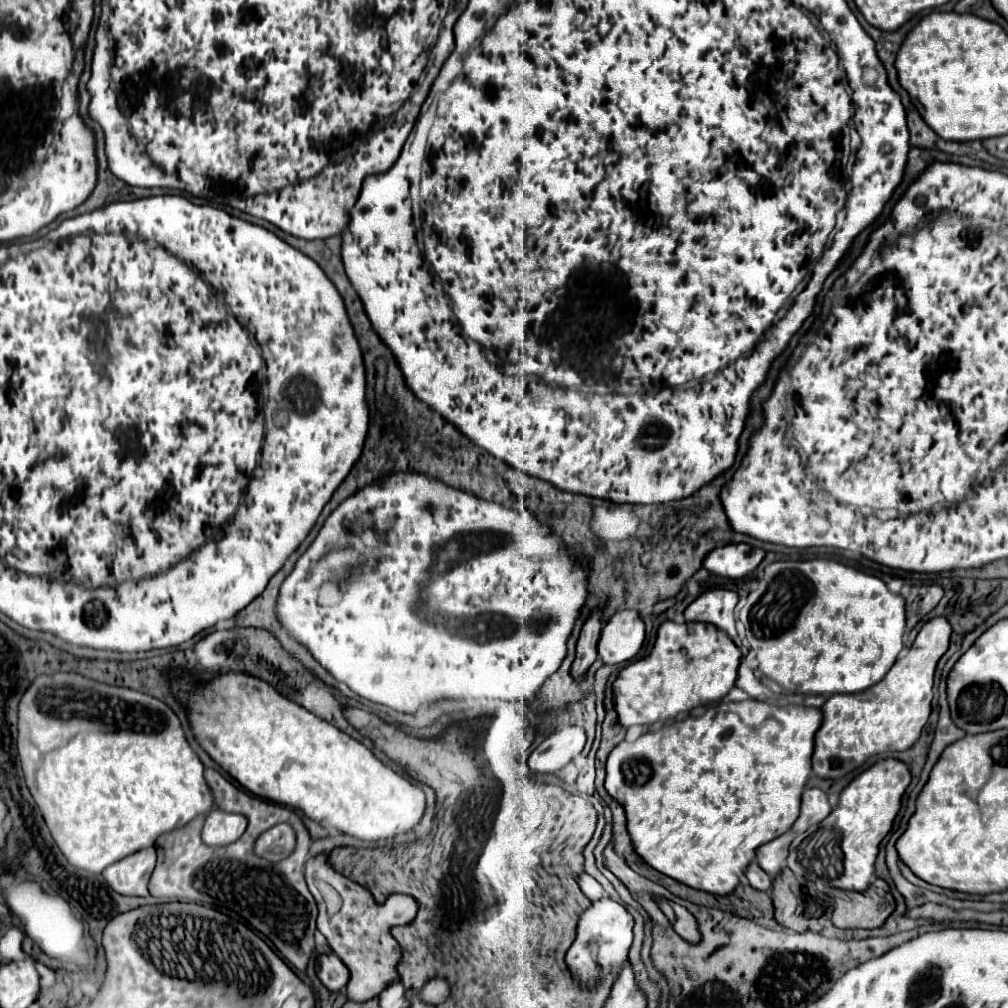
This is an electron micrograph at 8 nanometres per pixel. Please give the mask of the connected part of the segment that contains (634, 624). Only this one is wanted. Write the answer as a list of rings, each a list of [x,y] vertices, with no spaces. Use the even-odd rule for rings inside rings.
[[[635,610],[615,614],[601,632],[597,650],[605,664],[623,664],[635,658],[645,640],[645,624]]]

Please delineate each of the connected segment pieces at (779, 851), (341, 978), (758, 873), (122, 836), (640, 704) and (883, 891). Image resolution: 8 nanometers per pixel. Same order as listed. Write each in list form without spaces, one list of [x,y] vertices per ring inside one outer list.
[[[785,832],[779,838],[757,848],[755,862],[759,862],[759,866],[763,866],[763,870],[767,870],[767,874],[771,874],[771,878],[775,878],[783,870],[785,858],[787,858],[787,848],[793,838],[795,838],[793,832]]]
[[[335,954],[319,956],[319,972],[317,972],[317,976],[323,982],[323,986],[327,990],[331,990],[331,992],[339,992],[349,982],[349,970]]]
[[[755,862],[749,864],[745,876],[747,876],[749,884],[751,884],[755,890],[761,890],[761,892],[767,892],[767,894],[771,892],[771,878],[769,878]]]
[[[53,674],[53,676],[39,676],[29,688],[27,692],[23,694],[21,698],[21,704],[19,704],[19,740],[17,740],[17,752],[21,756],[21,762],[23,762],[23,772],[25,772],[25,778],[27,778],[27,786],[37,802],[37,806],[41,808],[43,812],[43,818],[51,830],[51,836],[55,840],[55,844],[61,848],[63,856],[75,866],[75,868],[81,868],[85,872],[91,872],[91,874],[101,874],[107,866],[139,852],[139,850],[145,850],[145,848],[153,848],[155,846],[155,840],[159,836],[163,836],[163,832],[173,832],[175,828],[179,826],[187,826],[191,820],[203,816],[203,830],[201,830],[201,838],[203,838],[203,844],[207,846],[227,846],[227,844],[233,844],[235,840],[241,838],[241,834],[245,832],[247,828],[247,818],[241,816],[241,814],[231,814],[231,812],[225,812],[217,806],[215,802],[215,796],[213,792],[209,790],[207,786],[207,780],[205,780],[205,768],[203,768],[203,762],[199,760],[199,756],[193,752],[187,736],[185,736],[185,730],[181,726],[181,720],[177,718],[177,714],[161,700],[153,698],[153,696],[147,696],[143,692],[135,692],[135,690],[129,690],[129,688],[117,688],[117,686],[107,686],[107,684],[101,684],[101,682],[95,682],[95,680],[89,680],[85,676],[79,676],[79,674]]]
[[[663,622],[657,630],[651,654],[623,668],[613,684],[619,722],[625,728],[633,724],[651,726],[659,720],[675,720],[677,714],[689,712],[697,706],[723,700],[735,686],[739,662],[739,648],[717,626],[703,622]]]
[[[879,878],[863,892],[831,888],[829,896],[835,902],[831,922],[837,928],[879,928],[895,908],[887,884]]]

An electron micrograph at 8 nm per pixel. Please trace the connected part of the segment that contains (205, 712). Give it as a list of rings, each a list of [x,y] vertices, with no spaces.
[[[183,674],[183,680],[177,680],[173,690],[189,708],[193,732],[205,752],[255,796],[301,810],[303,816],[323,824],[327,830],[359,840],[397,840],[401,834],[413,832],[417,822],[421,822],[425,792],[417,784],[383,764],[355,738],[275,692],[267,682],[247,674],[225,674],[195,692],[193,682]]]

